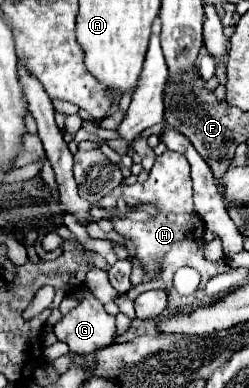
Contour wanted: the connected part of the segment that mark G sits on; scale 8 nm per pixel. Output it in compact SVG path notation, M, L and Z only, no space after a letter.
M89 294L77 308L63 316L53 332L59 342L65 342L73 354L91 354L115 342L115 316L107 314L103 304Z

